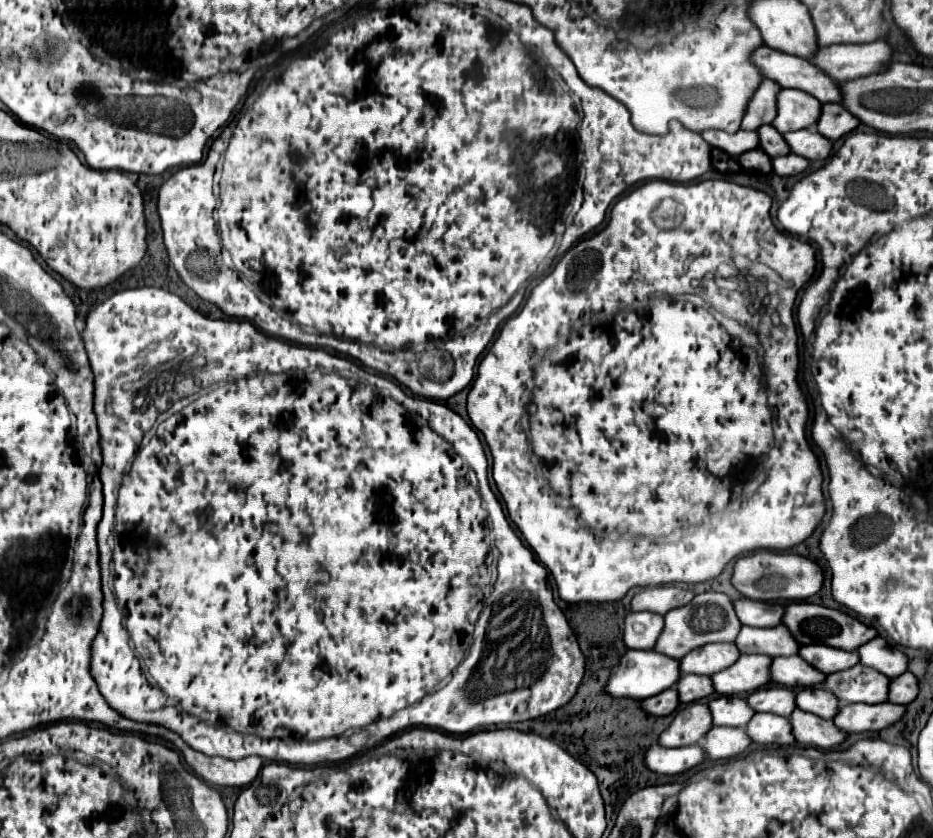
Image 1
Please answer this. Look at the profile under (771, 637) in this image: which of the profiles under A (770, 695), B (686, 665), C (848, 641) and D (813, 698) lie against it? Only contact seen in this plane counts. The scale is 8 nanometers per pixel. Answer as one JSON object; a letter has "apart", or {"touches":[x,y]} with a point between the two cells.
{"A":"apart","B":{"touches":[736,647]},"C":{"touches":[790,634]},"D":"apart"}

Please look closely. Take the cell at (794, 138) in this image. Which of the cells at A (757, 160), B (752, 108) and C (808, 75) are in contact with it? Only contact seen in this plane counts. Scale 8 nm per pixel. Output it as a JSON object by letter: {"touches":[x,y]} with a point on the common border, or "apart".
{"A":"apart","B":"apart","C":"apart"}

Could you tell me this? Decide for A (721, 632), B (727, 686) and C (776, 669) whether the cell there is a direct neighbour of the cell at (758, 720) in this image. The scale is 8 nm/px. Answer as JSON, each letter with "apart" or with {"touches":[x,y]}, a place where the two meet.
{"A":"apart","B":"apart","C":"apart"}

